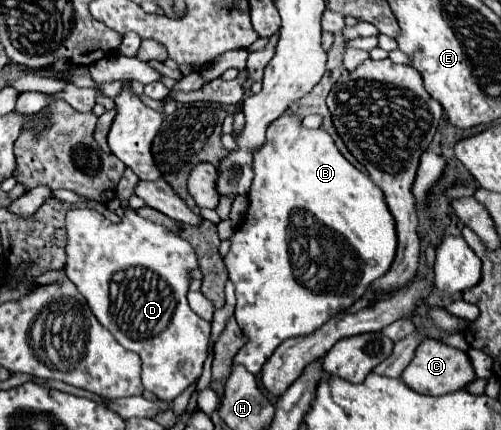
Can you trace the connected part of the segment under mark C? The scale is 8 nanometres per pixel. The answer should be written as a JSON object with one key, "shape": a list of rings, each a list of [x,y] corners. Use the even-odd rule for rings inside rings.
{"shape":[[[427,337],[427,341],[421,341],[415,349],[415,357],[413,361],[405,367],[401,381],[411,387],[417,393],[425,393],[425,395],[445,395],[457,389],[463,389],[469,381],[475,379],[471,361],[467,357],[467,353],[439,341],[433,337]]]}

